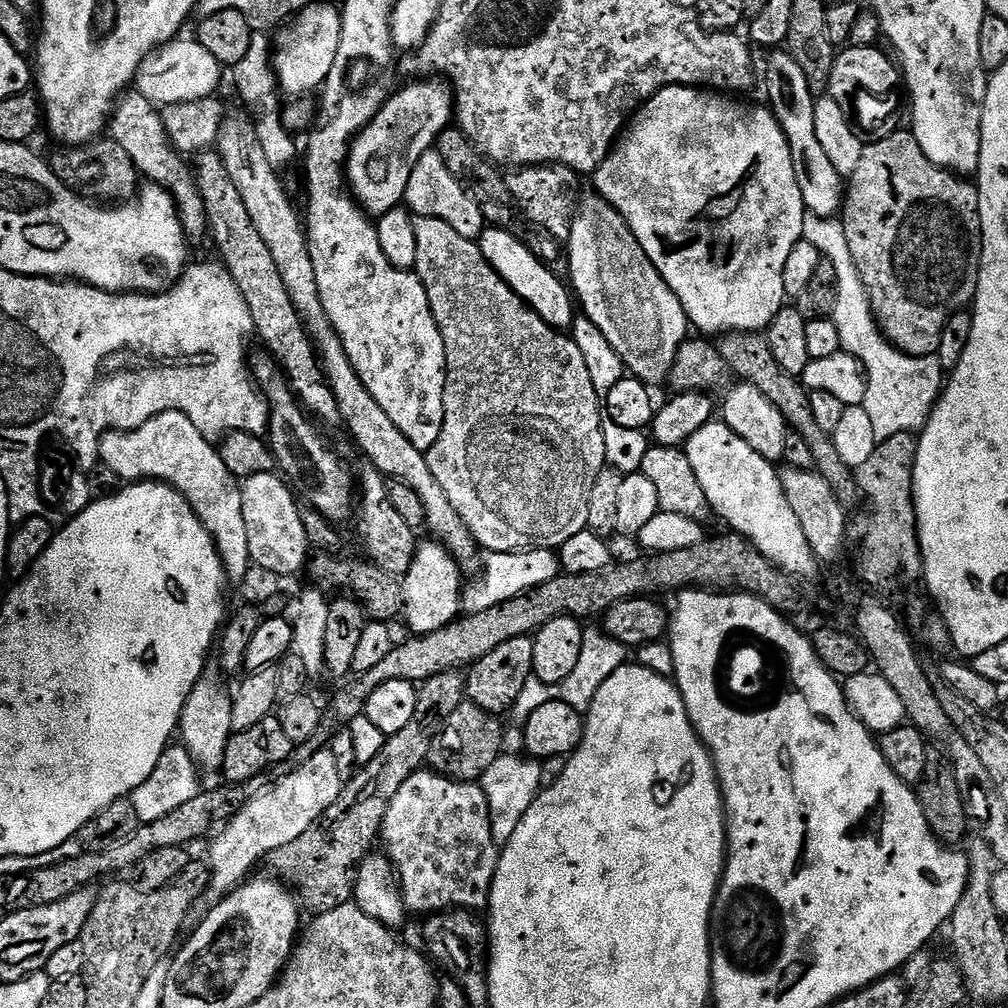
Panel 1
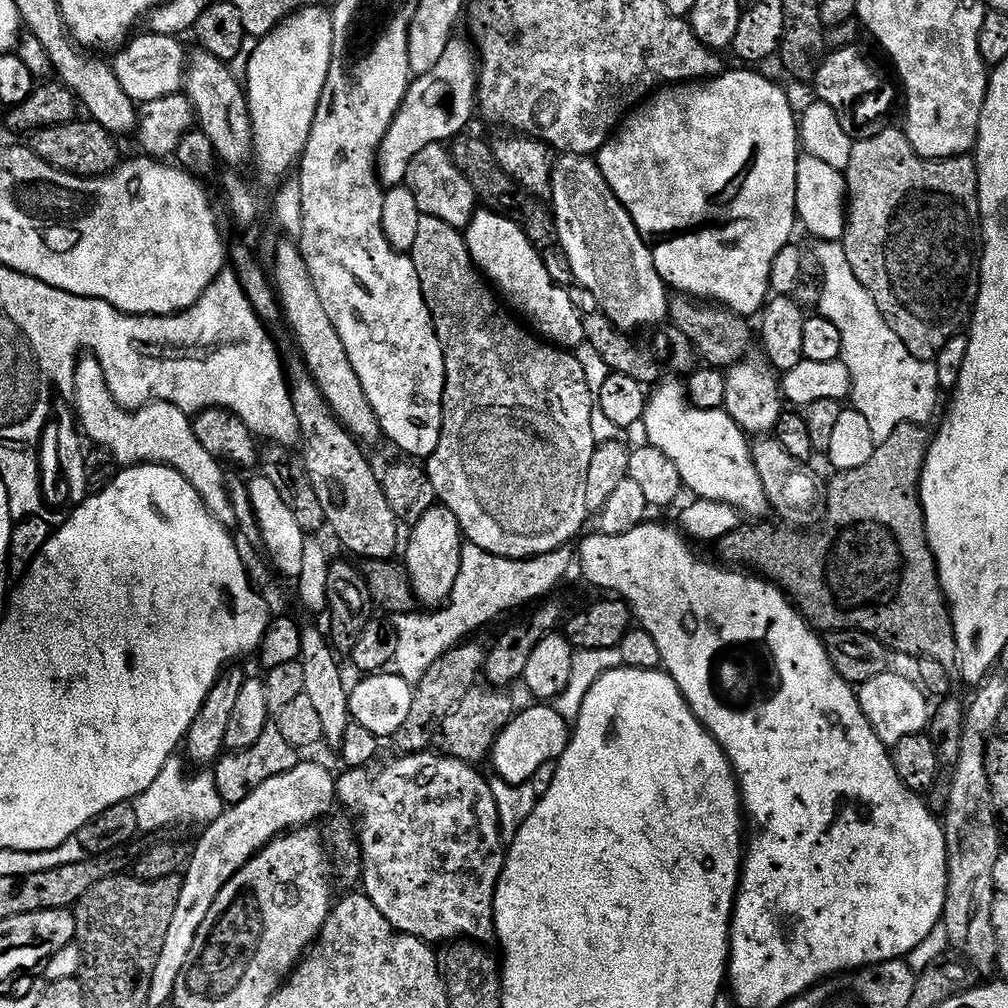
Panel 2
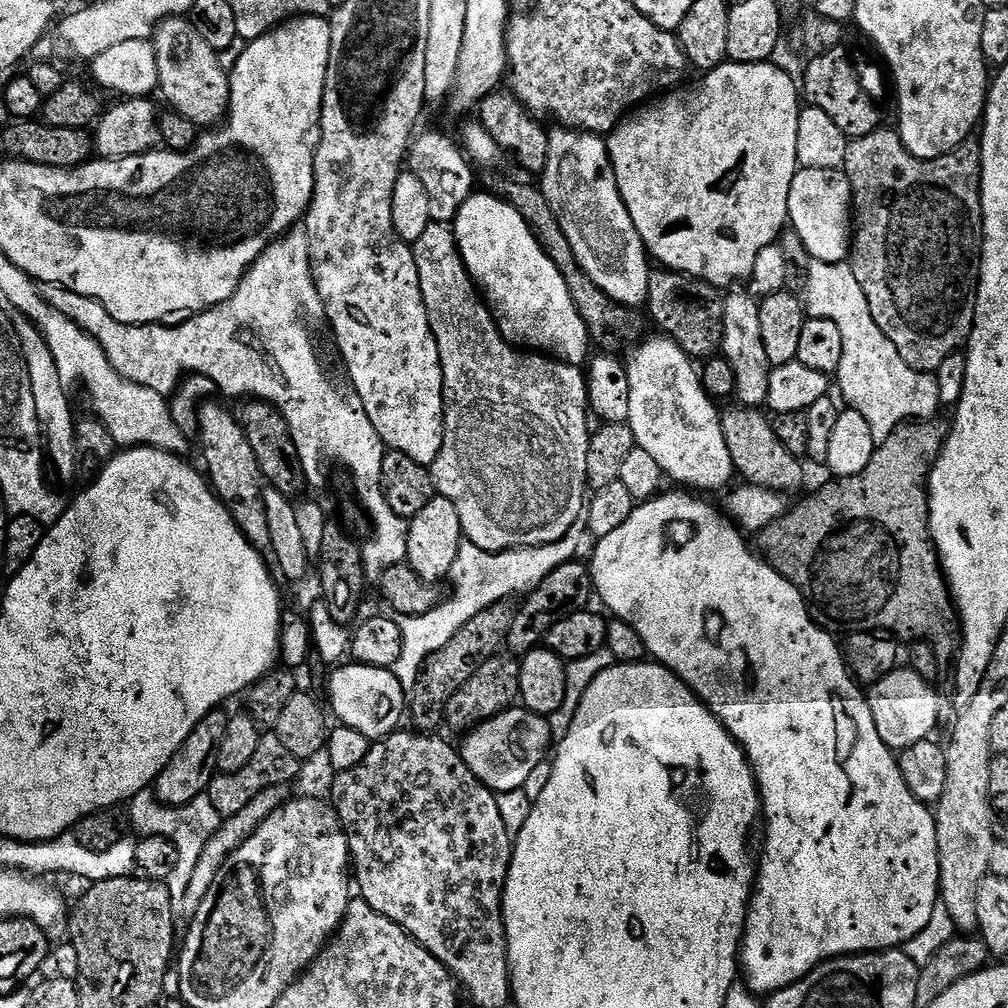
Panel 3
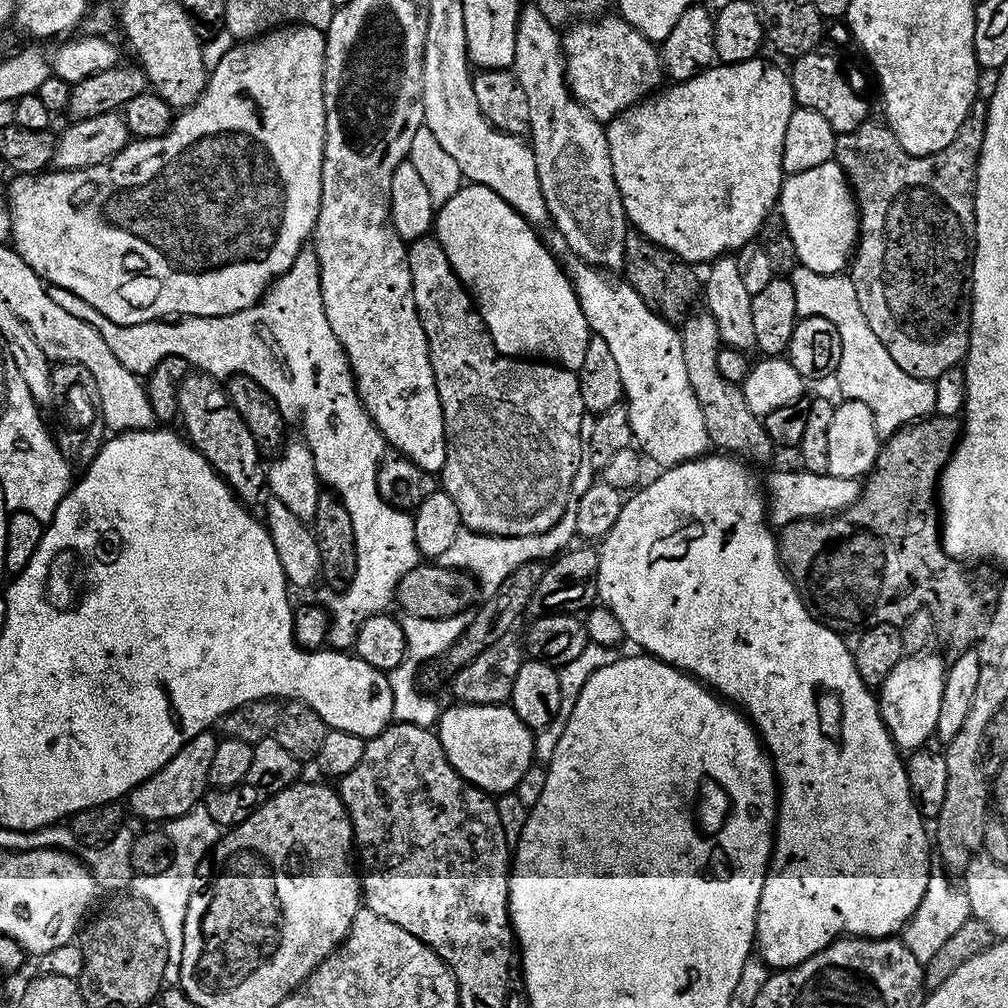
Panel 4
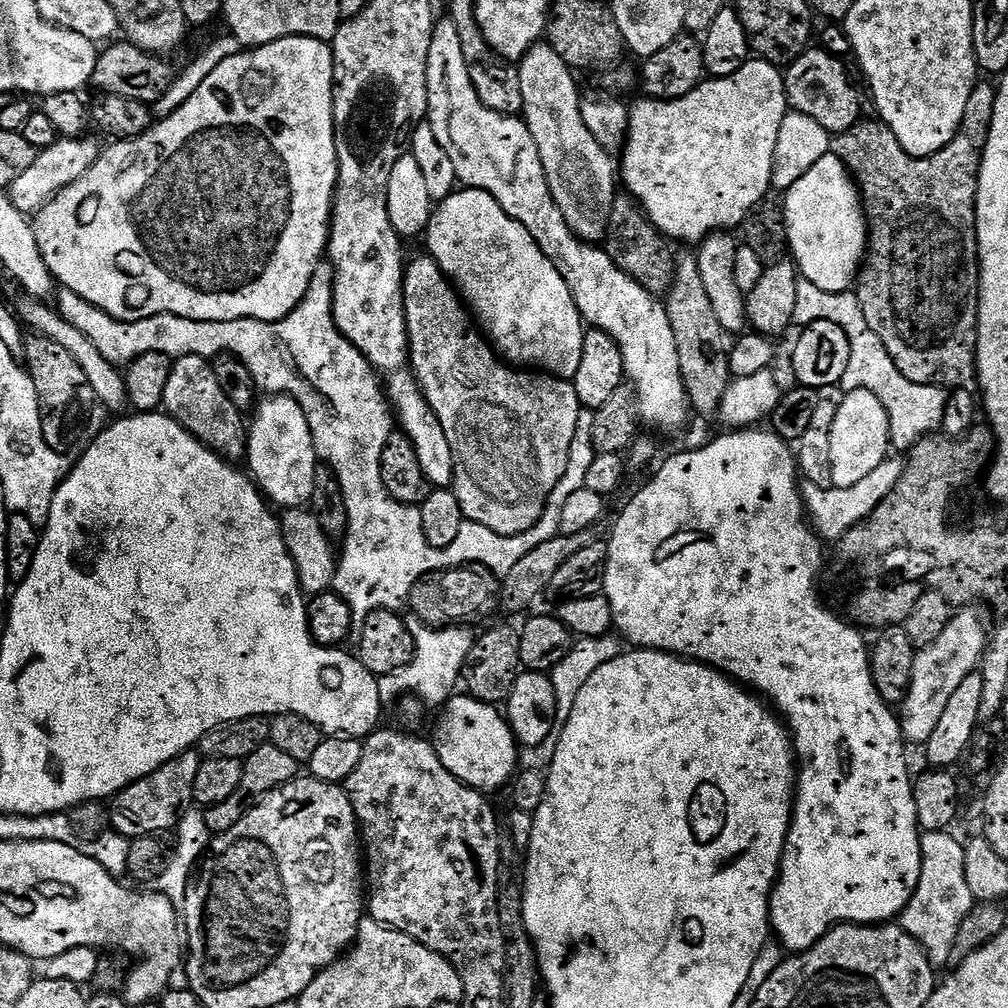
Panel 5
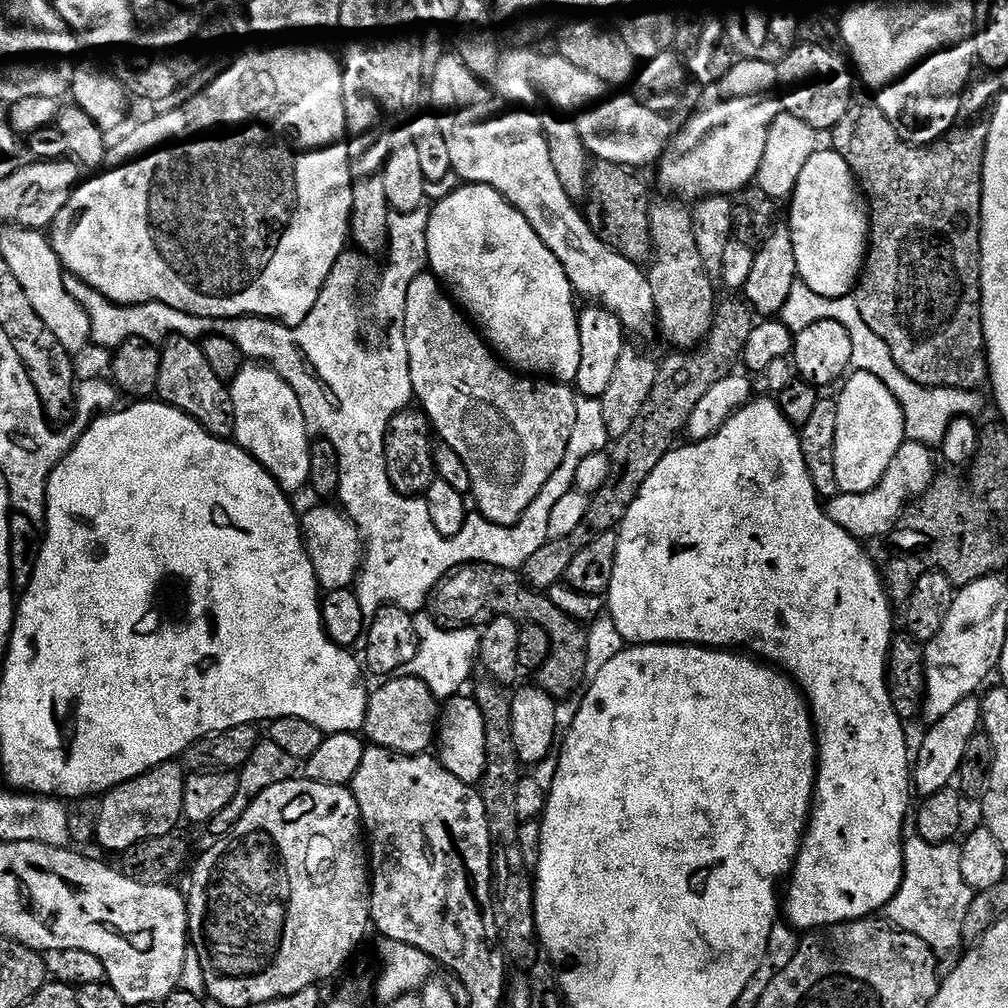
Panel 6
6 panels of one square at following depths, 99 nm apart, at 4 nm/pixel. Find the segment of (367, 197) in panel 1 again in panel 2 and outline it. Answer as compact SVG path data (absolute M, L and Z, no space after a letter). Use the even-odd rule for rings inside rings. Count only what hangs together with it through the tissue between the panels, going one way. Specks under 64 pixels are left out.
M453 42L448 45L446 54L438 60L438 66L430 70L430 74L417 76L408 87L406 98L386 132L386 138L382 138L380 150L376 154L376 174L380 177L381 185L385 189L401 187L408 179L408 164L426 146L444 144L456 139L465 131L464 128L472 120L472 112L478 108L478 53L471 43L459 44Z

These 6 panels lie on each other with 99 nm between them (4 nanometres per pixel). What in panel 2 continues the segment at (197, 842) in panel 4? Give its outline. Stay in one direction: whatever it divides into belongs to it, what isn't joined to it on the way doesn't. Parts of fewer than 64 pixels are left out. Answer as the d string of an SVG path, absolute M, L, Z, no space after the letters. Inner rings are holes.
M173 754L159 771L158 778L132 802L141 833L154 832L170 824L207 826L223 814L226 805L224 799L218 794L217 783L212 772L200 770L197 771L200 773L188 776L184 766L185 761L182 758L181 760L179 755Z

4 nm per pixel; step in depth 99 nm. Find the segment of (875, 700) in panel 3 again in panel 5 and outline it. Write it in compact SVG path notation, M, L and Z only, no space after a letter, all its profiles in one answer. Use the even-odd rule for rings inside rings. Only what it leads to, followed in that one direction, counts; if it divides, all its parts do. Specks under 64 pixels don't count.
M972 606L961 607L953 615L946 630L942 630L938 642L919 649L916 653L910 686L903 704L898 708L900 732L909 745L927 745L930 734L934 734L942 713L946 711L946 705L954 695L954 690L958 690L963 680L980 667L980 658L988 645L990 632L989 629L984 629L976 610Z

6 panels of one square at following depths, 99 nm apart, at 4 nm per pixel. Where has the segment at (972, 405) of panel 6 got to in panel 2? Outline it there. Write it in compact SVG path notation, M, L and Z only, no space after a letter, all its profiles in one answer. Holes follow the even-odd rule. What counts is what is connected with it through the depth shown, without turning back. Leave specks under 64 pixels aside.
M822 240L815 246L816 260L824 275L818 312L834 322L838 334L842 334L842 359L852 379L851 407L866 418L876 445L886 442L886 438L903 424L927 425L942 395L935 363L914 358L914 354L906 350L902 338L890 330L866 286L854 278L854 270L850 270L850 262L846 262L843 243Z

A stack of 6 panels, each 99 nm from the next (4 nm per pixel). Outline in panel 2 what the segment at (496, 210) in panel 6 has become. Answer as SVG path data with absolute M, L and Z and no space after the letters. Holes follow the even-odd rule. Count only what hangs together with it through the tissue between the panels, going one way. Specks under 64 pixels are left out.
M478 210L468 223L464 240L476 267L495 285L499 295L531 325L535 335L565 350L576 350L584 344L584 322L581 313L576 313L573 293L550 278L542 258L519 224L496 212Z

